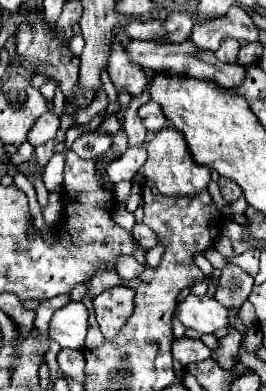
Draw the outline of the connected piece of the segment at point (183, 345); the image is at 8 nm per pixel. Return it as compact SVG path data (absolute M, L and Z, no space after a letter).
M182 336L182 338L174 340L172 354L174 354L174 360L178 360L182 366L188 366L192 362L202 362L202 360L210 358L212 352L200 340L190 340L190 338Z

